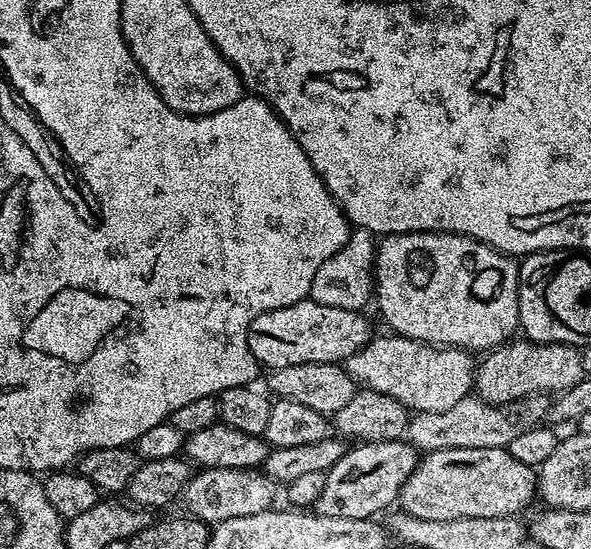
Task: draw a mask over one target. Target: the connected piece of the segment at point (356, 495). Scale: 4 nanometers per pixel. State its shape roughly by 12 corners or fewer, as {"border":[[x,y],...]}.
{"border":[[401,438],[351,446],[312,511],[374,519],[420,455]]}

